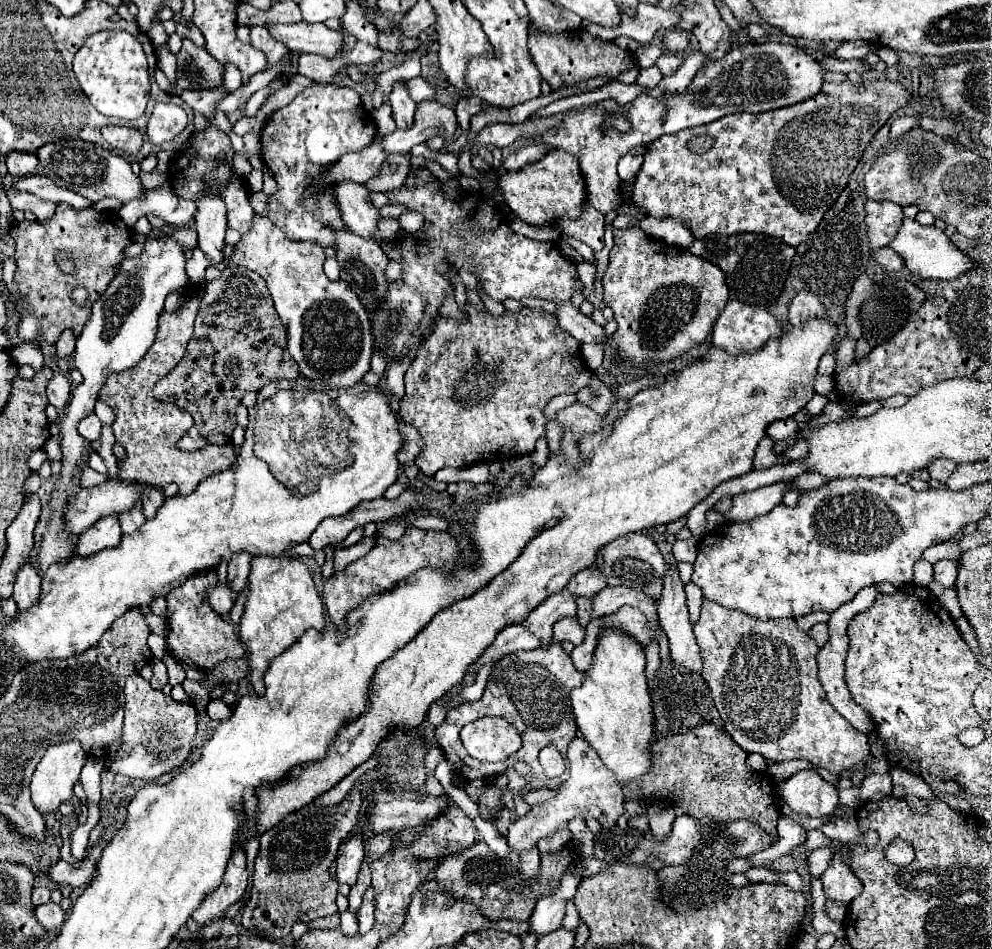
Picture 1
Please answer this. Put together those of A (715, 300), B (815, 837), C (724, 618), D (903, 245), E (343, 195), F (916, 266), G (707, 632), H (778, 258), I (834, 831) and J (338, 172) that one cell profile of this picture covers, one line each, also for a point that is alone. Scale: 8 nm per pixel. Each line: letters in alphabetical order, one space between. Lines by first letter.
A
B
C G
D F
E
H
I
J

